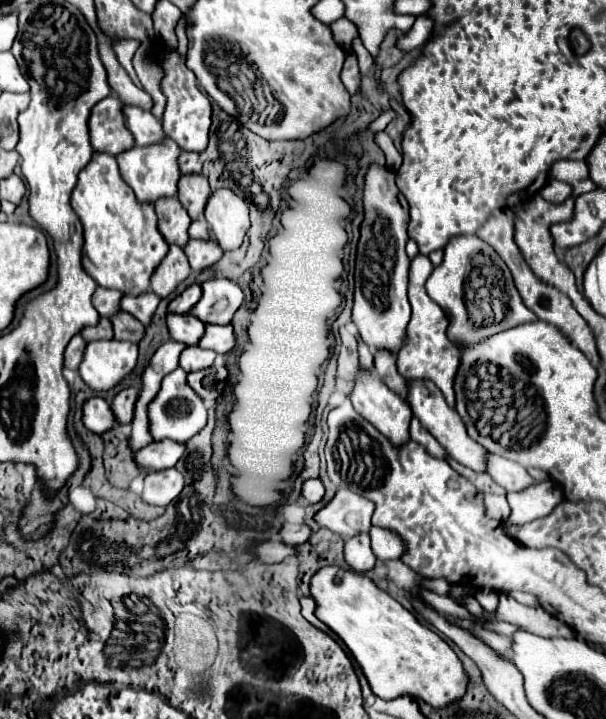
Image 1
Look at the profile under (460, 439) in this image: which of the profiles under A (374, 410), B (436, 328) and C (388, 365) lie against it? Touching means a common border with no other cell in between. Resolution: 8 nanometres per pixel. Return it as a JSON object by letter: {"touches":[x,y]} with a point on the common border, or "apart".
{"A":{"touches":[410,408]},"B":{"touches":[437,387]},"C":{"touches":[407,391]}}

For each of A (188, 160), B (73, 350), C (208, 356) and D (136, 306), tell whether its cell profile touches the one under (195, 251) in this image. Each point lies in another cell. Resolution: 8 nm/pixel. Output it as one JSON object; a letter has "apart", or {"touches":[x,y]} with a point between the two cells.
{"A":"apart","B":"apart","C":"apart","D":"apart"}

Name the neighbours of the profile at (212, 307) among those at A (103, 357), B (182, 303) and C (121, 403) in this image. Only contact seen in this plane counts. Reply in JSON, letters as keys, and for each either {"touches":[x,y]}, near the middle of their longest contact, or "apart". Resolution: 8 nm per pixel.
{"A":"apart","B":{"touches":[199,298]},"C":"apart"}

